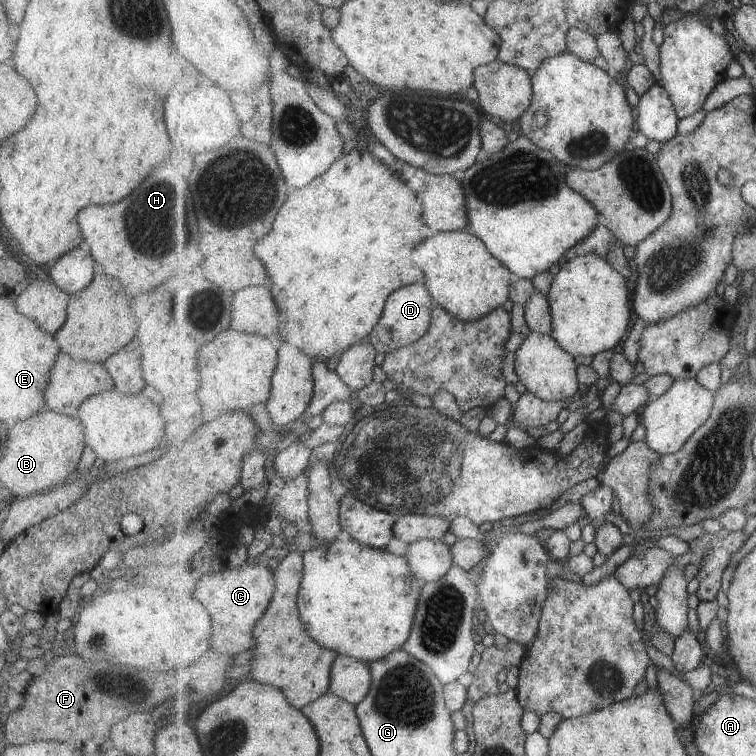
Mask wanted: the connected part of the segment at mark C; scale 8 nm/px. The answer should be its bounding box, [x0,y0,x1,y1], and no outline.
[195,563,276,654]

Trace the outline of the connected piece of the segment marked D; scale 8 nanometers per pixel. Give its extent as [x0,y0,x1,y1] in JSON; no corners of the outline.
[365,282,435,356]

